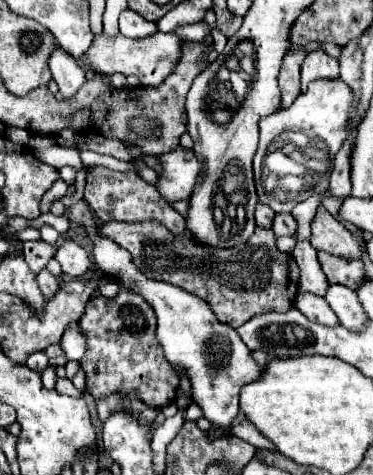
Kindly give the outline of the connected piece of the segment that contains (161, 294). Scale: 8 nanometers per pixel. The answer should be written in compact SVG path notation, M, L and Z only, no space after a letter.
M78 200L70 206L66 206L64 216L70 222L78 222L82 228L86 228L88 238L92 240L92 258L94 258L96 266L104 274L110 274L116 280L120 280L120 284L126 290L142 296L152 306L152 310L158 318L156 338L164 350L166 360L174 366L180 366L186 372L186 376L192 384L192 400L202 408L204 418L208 422L212 422L212 428L206 432L206 436L210 440L228 436L230 426L238 414L240 386L246 384L246 380L254 380L254 376L258 376L258 372L262 372L262 368L252 360L246 344L240 340L236 328L220 322L214 316L214 312L206 300L202 300L190 292L184 292L182 288L176 288L172 284L146 278L134 266L130 252L122 250L118 244L114 244L110 238L106 238L98 232L98 224L94 222L94 216L84 200Z

